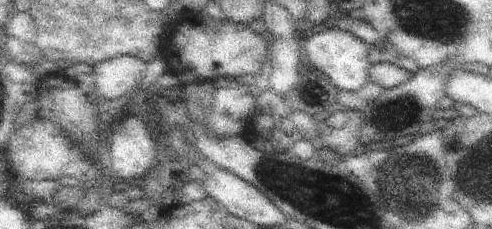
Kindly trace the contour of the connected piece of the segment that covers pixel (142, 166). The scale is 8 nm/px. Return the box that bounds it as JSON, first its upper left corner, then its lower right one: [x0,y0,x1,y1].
[106,114,158,183]

